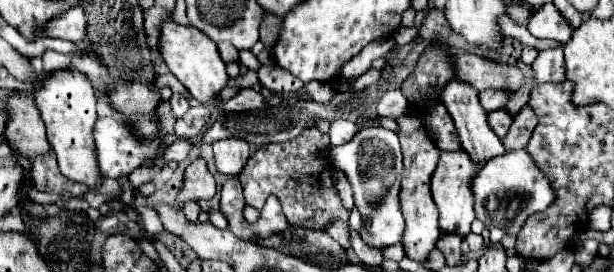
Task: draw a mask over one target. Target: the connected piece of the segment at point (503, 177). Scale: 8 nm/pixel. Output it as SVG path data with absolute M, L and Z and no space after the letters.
M525 149L509 151L501 157L487 161L473 177L471 191L475 195L475 215L491 233L491 241L501 241L503 235L517 235L523 227L523 221L537 211L547 209L555 199L553 189L547 185L539 167L533 165L529 153Z

